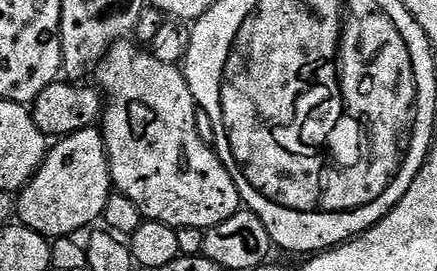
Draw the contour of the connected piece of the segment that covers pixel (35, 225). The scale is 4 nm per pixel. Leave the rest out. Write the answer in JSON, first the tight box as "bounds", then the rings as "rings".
{"bounds":[16,128,113,239],"rings":[[[100,128],[81,129],[48,146],[35,175],[16,194],[17,217],[20,224],[50,239],[72,237],[80,234],[80,229],[88,230],[92,221],[102,220],[112,192],[113,176],[109,170],[105,137]]]}

